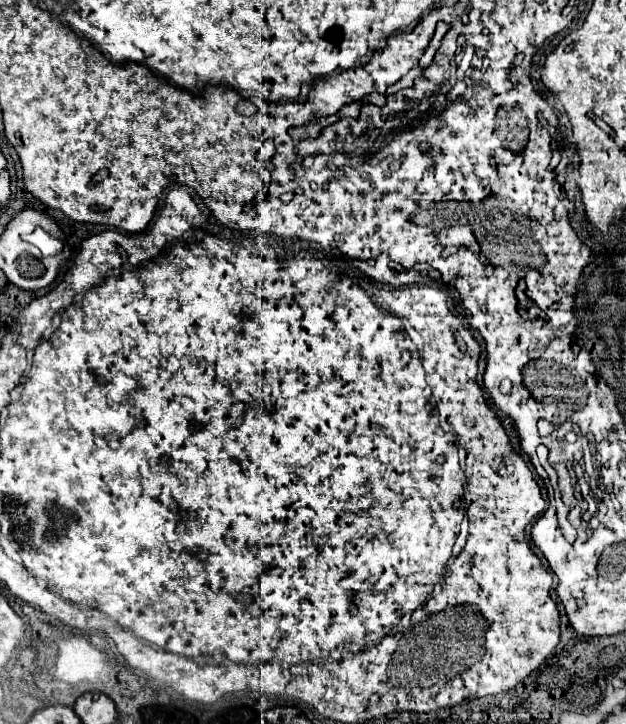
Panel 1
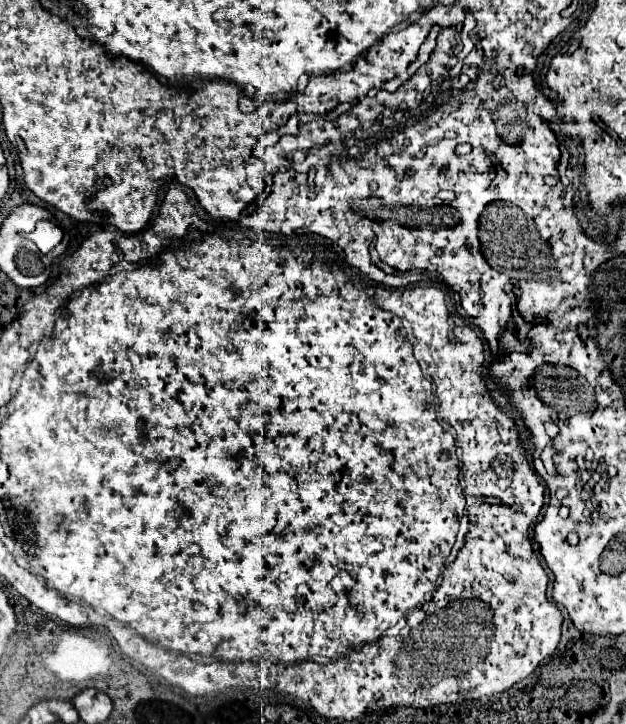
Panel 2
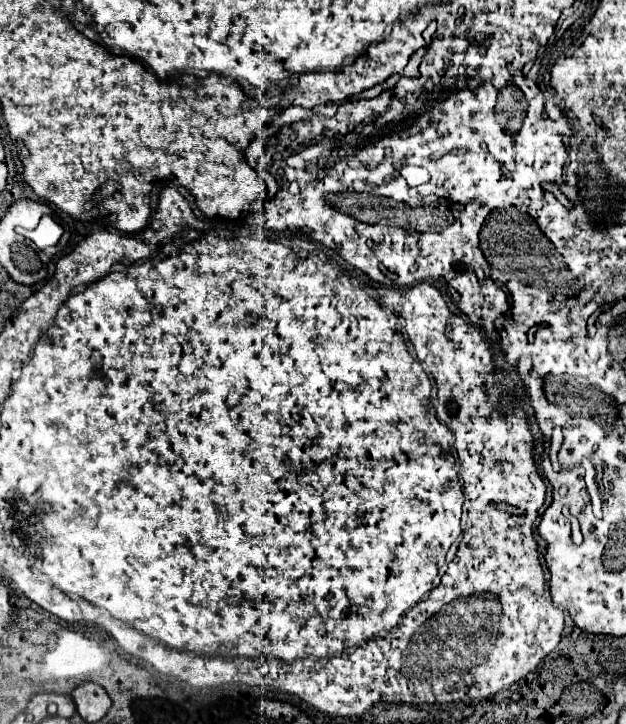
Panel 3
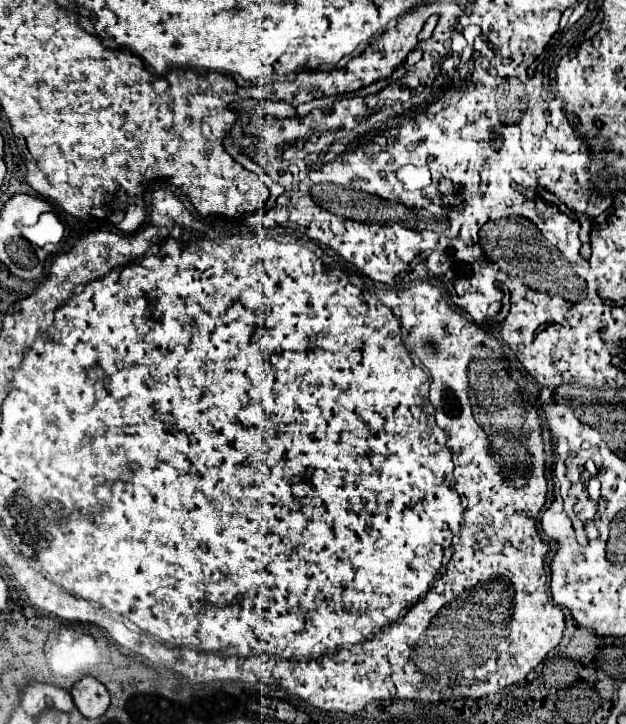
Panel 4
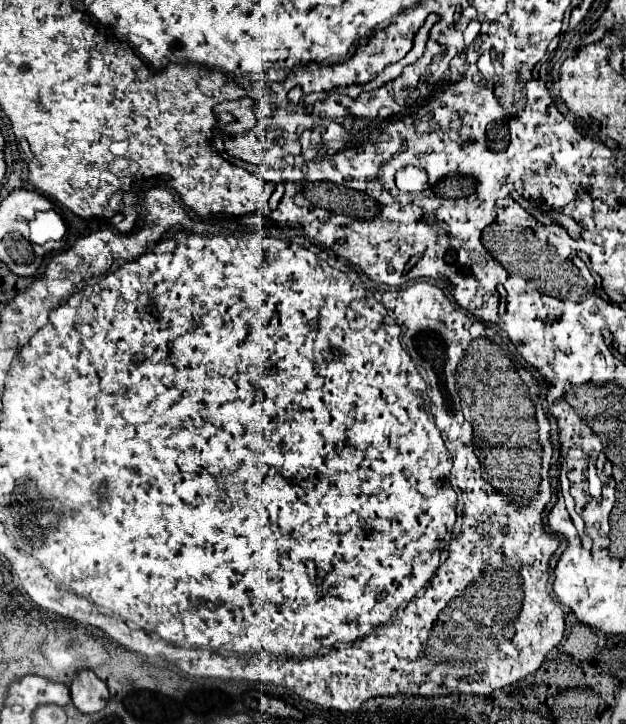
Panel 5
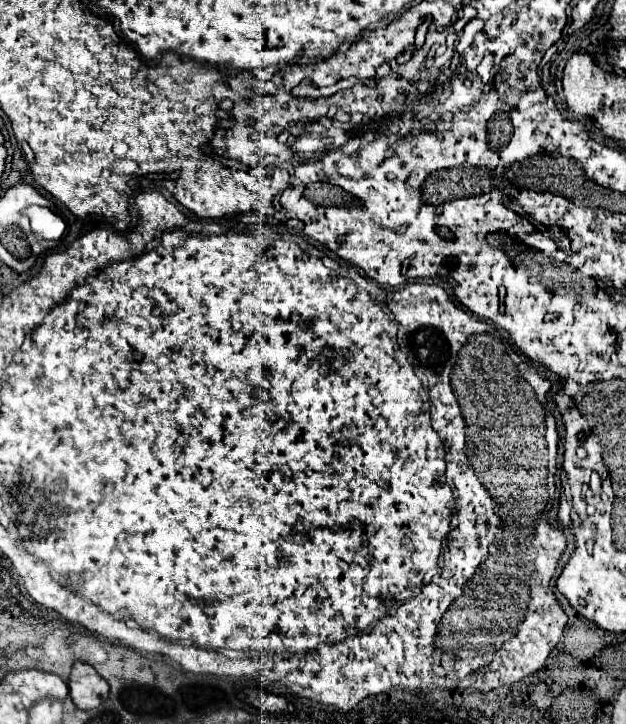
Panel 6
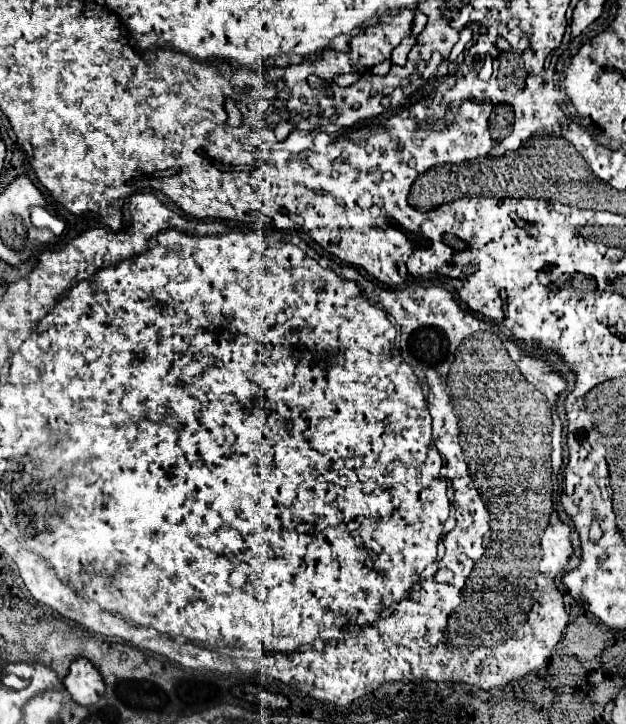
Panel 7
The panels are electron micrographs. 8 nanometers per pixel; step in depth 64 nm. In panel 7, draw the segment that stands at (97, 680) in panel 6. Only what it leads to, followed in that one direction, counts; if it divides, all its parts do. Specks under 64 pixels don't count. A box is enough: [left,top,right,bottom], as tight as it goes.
[64,658,106,706]

